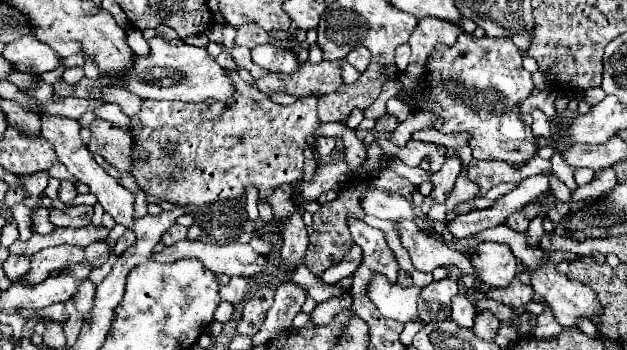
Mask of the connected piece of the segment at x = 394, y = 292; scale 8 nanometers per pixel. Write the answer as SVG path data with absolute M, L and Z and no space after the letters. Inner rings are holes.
M379 273L367 283L367 295L377 305L381 315L399 323L421 321L417 311L419 293L419 287L403 287L399 283L391 283L389 279L385 279L385 275Z

